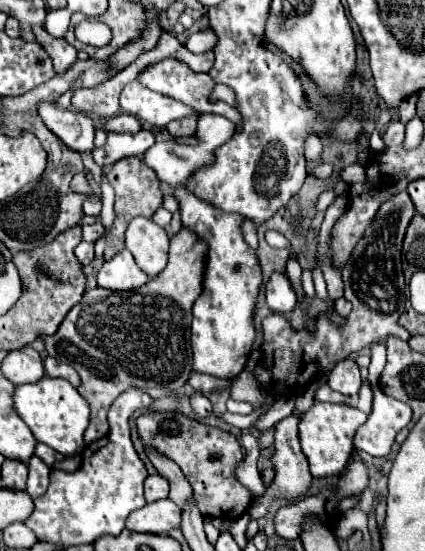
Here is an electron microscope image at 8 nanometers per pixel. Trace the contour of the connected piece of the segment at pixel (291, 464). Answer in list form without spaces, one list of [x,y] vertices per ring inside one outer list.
[[[288,416],[284,420],[280,420],[276,424],[276,452],[274,452],[274,470],[276,470],[276,476],[274,476],[274,482],[272,486],[268,488],[268,492],[252,502],[252,506],[248,508],[248,516],[250,518],[262,518],[266,514],[266,508],[270,506],[270,502],[274,498],[286,498],[286,500],[292,500],[292,498],[298,498],[300,494],[306,494],[308,492],[308,486],[312,482],[312,476],[310,476],[310,470],[308,470],[308,462],[306,462],[306,456],[302,454],[300,450],[300,442],[298,442],[298,416]]]

